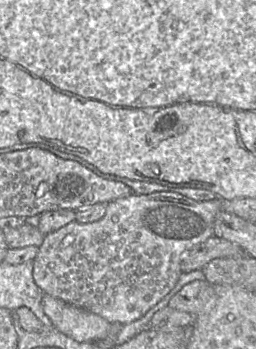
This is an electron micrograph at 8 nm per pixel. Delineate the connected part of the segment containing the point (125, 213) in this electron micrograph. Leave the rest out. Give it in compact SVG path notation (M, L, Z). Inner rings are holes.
M156 191L150 194L131 194L108 203L105 215L96 221L79 223L76 220L45 235L38 253L34 258L33 279L42 291L57 297L66 303L83 308L100 315L111 323L127 324L145 315L154 305L161 301L175 287L182 274L180 264L186 252L214 235L216 215L222 210L222 201L216 197L209 201L196 201L176 191Z

